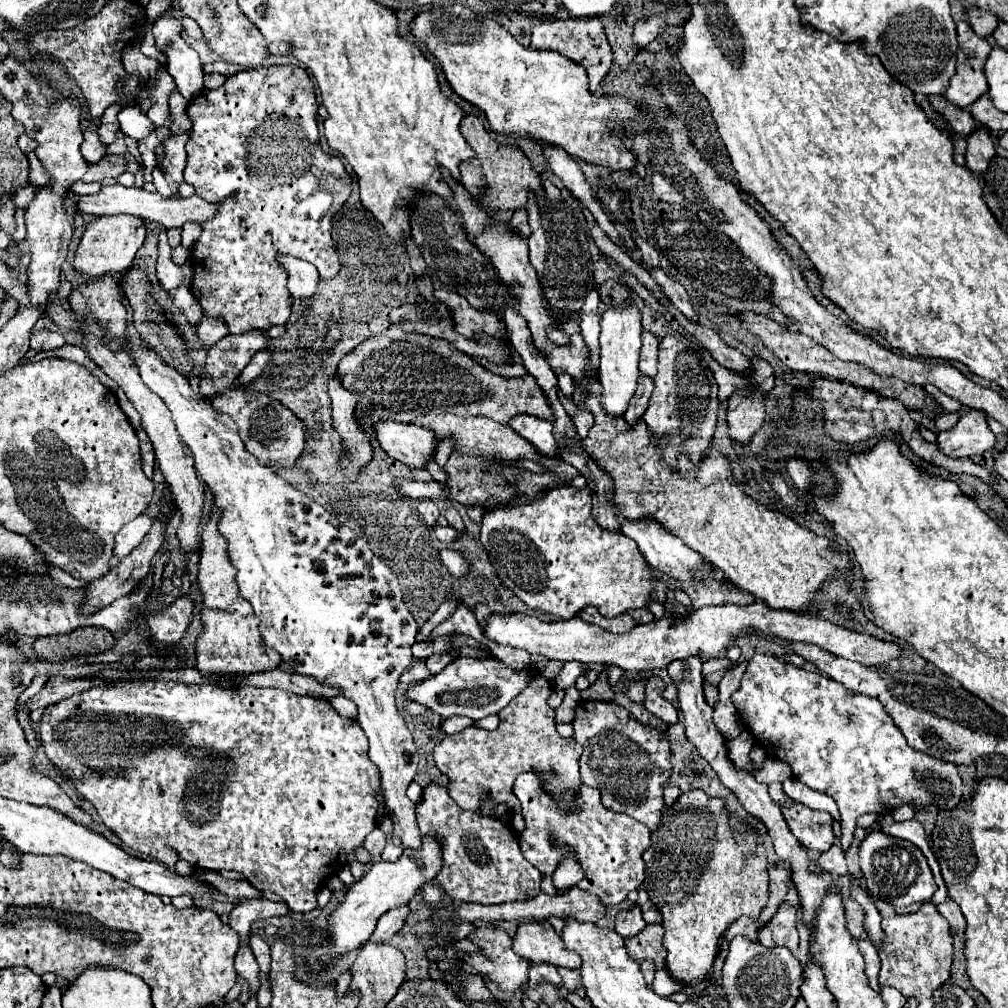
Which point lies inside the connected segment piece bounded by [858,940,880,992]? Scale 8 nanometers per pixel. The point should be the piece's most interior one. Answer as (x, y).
(867, 948)

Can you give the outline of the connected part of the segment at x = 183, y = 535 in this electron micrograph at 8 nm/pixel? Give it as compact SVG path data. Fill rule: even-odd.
M84 340L86 350L90 354L90 358L102 368L104 374L108 374L126 394L126 398L132 402L132 406L140 412L142 416L142 426L148 434L148 438L152 440L160 470L170 486L170 492L174 496L174 504L176 508L182 512L182 524L178 528L178 538L182 548L186 550L186 560L192 556L192 552L196 550L198 544L198 526L200 526L200 512L202 512L202 502L206 498L204 494L204 486L200 484L196 470L194 470L194 460L192 460L192 452L188 448L188 444L184 444L184 440L180 438L180 434L176 432L176 424L172 420L172 414L168 412L166 404L150 390L144 388L144 382L140 380L140 374L136 372L136 368L132 368L132 360L128 360L128 354L124 352L124 356L112 356L112 352L108 352L108 348L100 348L100 344L96 344L96 340Z

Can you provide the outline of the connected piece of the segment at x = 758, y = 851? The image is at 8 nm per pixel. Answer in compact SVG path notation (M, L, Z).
M692 790L692 792L684 792L674 806L670 806L668 810L664 810L664 816L662 816L662 822L660 826L652 832L652 846L644 852L644 862L646 862L646 880L644 880L644 888L650 896L650 902L658 908L658 912L662 914L662 926L664 926L664 938L662 938L662 944L664 948L668 950L668 956L666 956L666 970L670 974L672 980L692 988L692 996L696 998L702 998L702 996L718 996L718 992L714 990L714 980L710 978L710 970L714 966L714 958L718 954L718 946L720 946L720 940L724 936L724 932L730 928L730 924L734 924L740 916L748 916L750 920L758 920L758 914L762 912L766 900L768 900L768 874L766 874L766 850L762 844L756 844L754 846L754 854L752 856L744 856L740 846L736 846L736 840L734 840L734 830L730 830L730 814L728 810L724 808L724 800L718 800L718 798L710 798L704 790Z

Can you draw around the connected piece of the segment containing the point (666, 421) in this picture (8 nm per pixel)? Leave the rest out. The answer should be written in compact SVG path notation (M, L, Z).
M666 336L658 348L658 376L654 378L654 392L644 422L652 436L660 438L660 452L670 470L678 468L678 456L684 454L692 464L700 464L704 452L710 448L718 422L718 384L710 368L692 356L688 346L676 336Z

